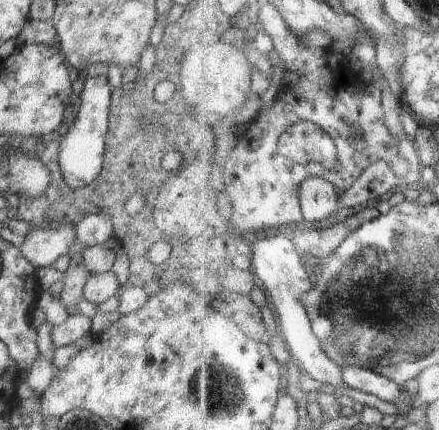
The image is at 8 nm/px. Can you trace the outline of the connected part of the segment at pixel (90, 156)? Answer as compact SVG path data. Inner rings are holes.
M88 77L80 95L82 106L76 122L64 135L58 149L58 168L71 189L90 186L99 178L103 168L103 155L108 134L112 88L107 77Z

